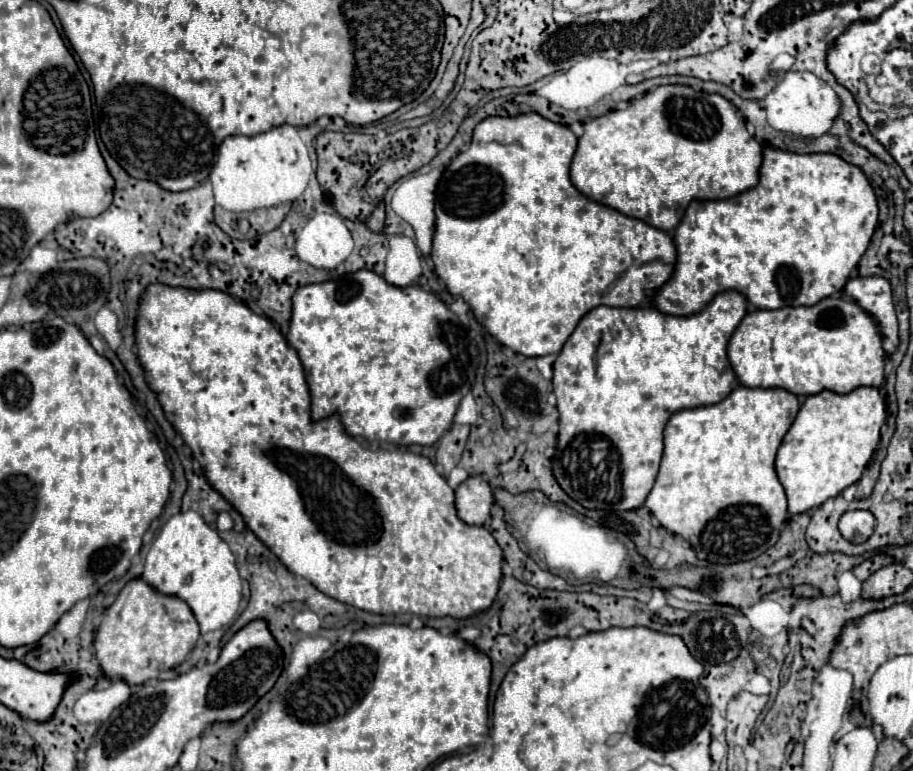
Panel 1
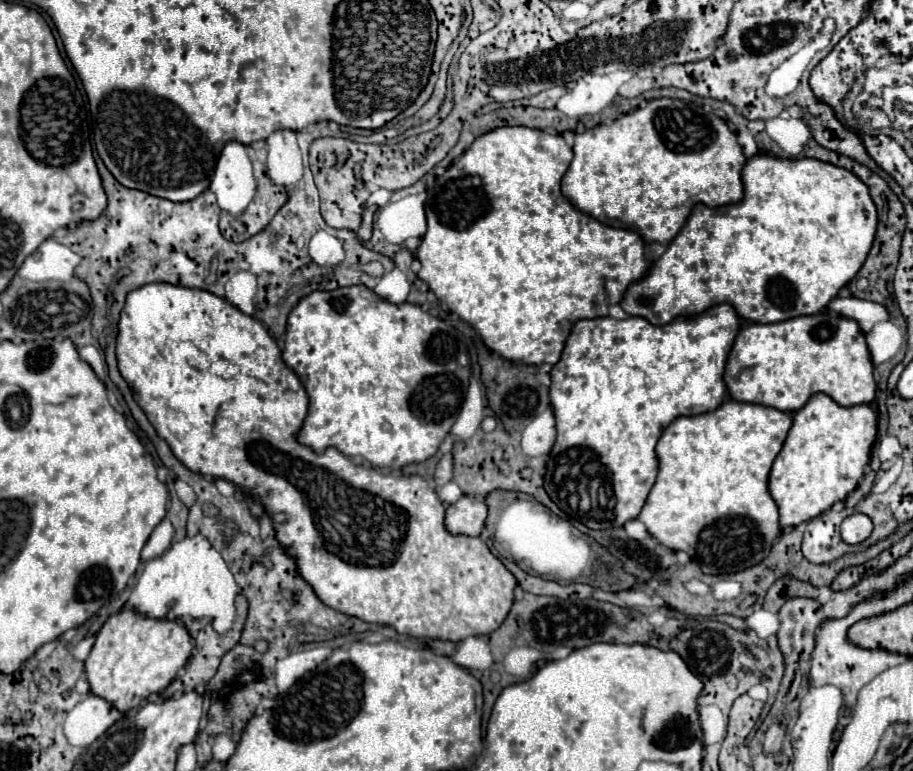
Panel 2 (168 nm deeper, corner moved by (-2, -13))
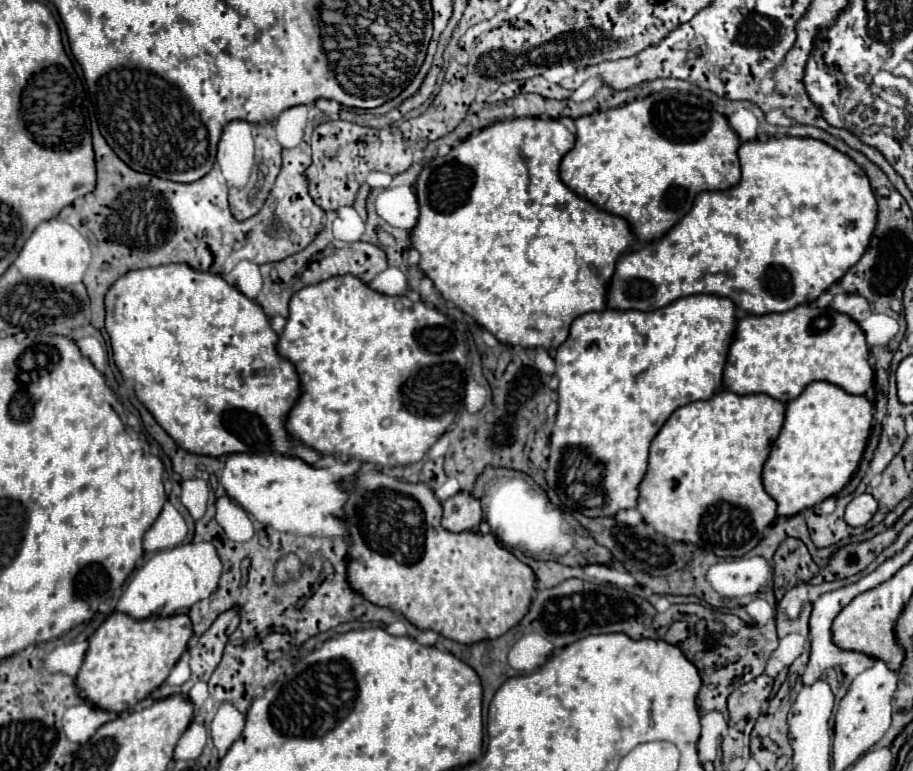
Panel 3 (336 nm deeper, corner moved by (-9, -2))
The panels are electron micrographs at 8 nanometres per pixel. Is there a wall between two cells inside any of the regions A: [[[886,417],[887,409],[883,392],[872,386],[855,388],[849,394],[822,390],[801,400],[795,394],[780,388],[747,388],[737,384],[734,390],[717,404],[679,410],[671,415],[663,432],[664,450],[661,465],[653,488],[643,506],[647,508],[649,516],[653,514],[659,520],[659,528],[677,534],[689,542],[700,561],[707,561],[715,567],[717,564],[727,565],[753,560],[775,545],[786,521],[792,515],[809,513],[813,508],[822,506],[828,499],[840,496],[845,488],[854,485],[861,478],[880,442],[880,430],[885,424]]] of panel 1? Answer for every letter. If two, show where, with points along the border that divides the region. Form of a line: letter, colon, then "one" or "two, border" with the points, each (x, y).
A: two, border (801, 400), (774, 457), (774, 471), (784, 490), (786, 509), (791, 515)

